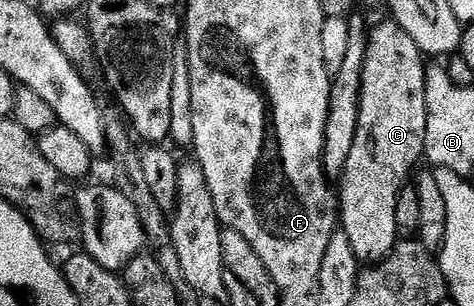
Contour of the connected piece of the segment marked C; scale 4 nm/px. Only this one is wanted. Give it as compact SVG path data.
M386 20L381 22L377 27L368 31L369 43L367 44L367 56L363 64L363 84L361 85L361 111L359 112L359 128L355 132L355 145L351 148L351 156L347 156L347 168L339 179L339 226L343 233L347 236L347 240L351 240L351 252L355 252L358 263L372 264L382 262L388 254L393 251L394 246L399 241L399 235L395 228L395 204L397 198L401 194L401 190L410 181L409 169L418 161L422 161L425 153L425 137L427 136L427 100L425 99L425 71L427 69L426 59L421 53L421 49L415 44L415 40L411 40L411 36L407 36L407 32L403 32L403 28L398 22Z

